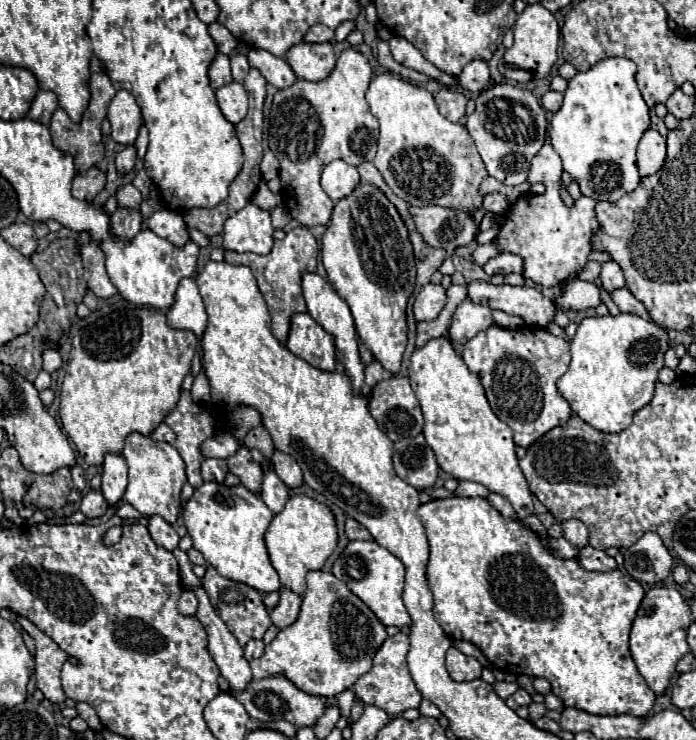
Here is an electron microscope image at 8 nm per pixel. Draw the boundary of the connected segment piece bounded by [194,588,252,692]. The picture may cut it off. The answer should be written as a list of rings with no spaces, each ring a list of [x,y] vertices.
[[[196,588],[194,592],[200,600],[196,618],[202,622],[202,626],[208,632],[210,656],[220,668],[220,674],[230,682],[230,692],[246,690],[248,684],[252,682],[252,670],[242,654],[242,646],[226,628],[226,624],[220,620],[220,616],[214,612],[204,588]]]

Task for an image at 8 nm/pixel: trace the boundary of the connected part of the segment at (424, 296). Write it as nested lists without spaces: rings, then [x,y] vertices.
[[[426,284],[414,300],[414,318],[418,322],[434,320],[444,308],[444,304],[446,304],[446,288],[442,288],[442,284]]]

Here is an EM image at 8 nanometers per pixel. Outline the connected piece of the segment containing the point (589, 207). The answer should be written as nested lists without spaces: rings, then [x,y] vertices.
[[[546,188],[544,194],[520,196],[504,216],[500,234],[496,238],[502,252],[512,252],[524,258],[524,276],[542,288],[554,288],[570,274],[582,272],[588,254],[592,252],[590,240],[596,230],[594,218],[596,200],[582,196],[572,208],[564,206],[556,188]]]

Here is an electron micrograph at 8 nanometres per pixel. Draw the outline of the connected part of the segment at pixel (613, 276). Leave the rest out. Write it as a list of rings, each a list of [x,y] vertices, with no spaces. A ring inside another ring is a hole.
[[[608,260],[602,264],[602,274],[600,274],[600,280],[602,280],[602,286],[612,292],[612,288],[624,288],[624,276],[622,276],[622,268],[614,262],[614,260]]]

